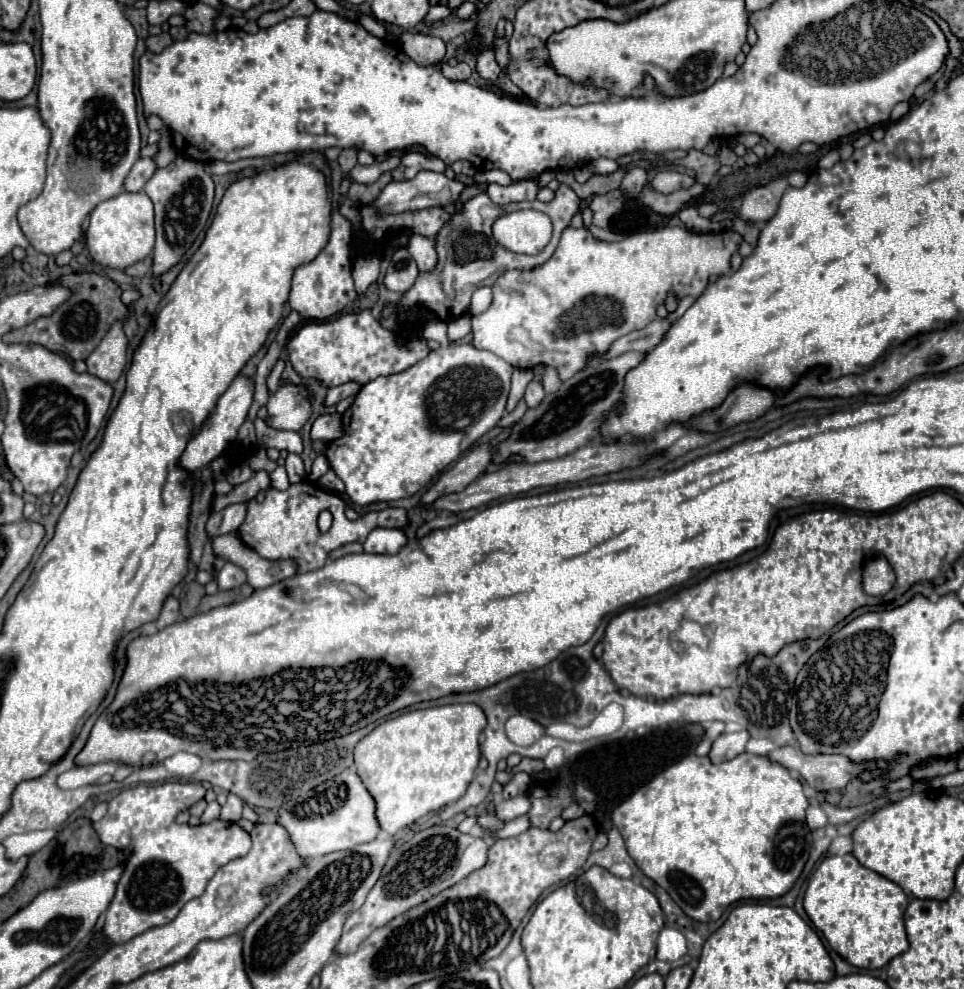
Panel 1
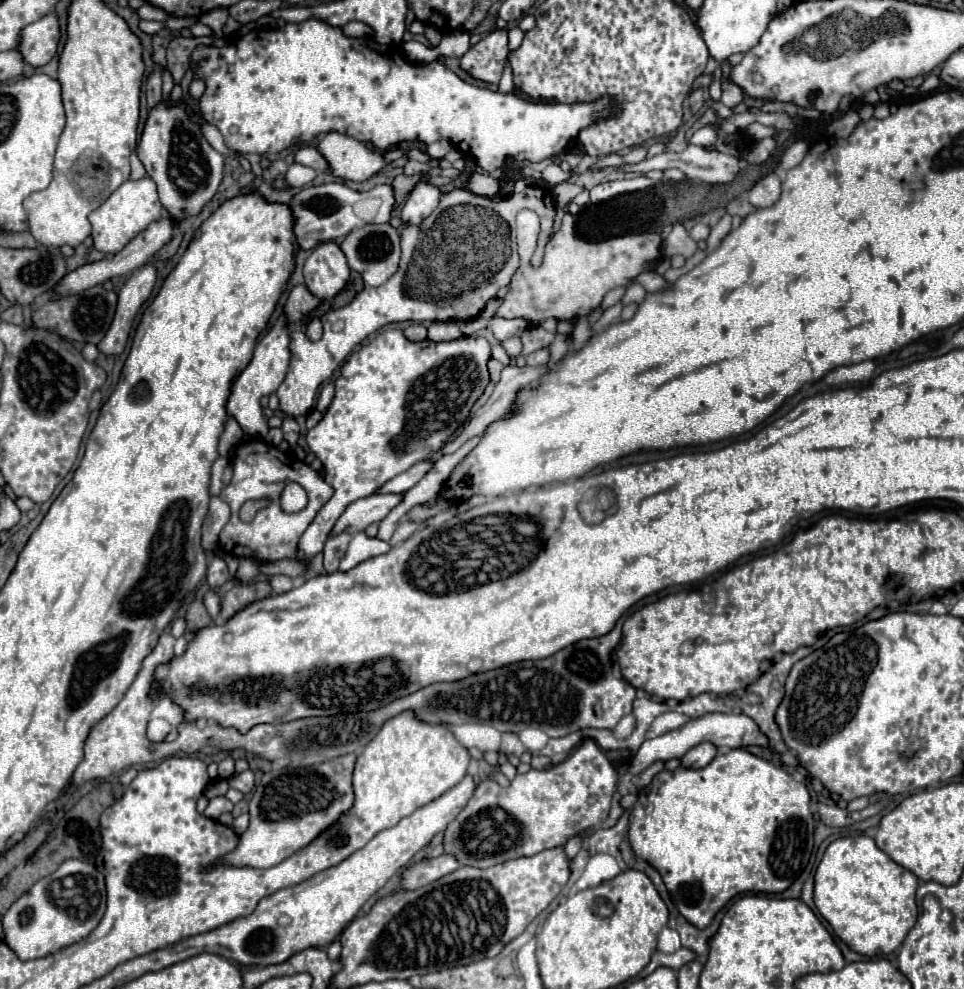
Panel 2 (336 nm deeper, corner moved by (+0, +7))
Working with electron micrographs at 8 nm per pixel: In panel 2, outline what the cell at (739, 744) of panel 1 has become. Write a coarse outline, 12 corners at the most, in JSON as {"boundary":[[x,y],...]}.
{"boundary":[[712,743],[692,747],[682,757],[690,769],[706,767],[718,749]]}

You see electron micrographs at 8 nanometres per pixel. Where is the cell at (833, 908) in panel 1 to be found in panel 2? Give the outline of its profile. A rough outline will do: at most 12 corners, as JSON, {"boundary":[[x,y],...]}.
{"boundary":[[872,837],[832,841],[814,903],[866,957],[916,925],[918,879]]}

